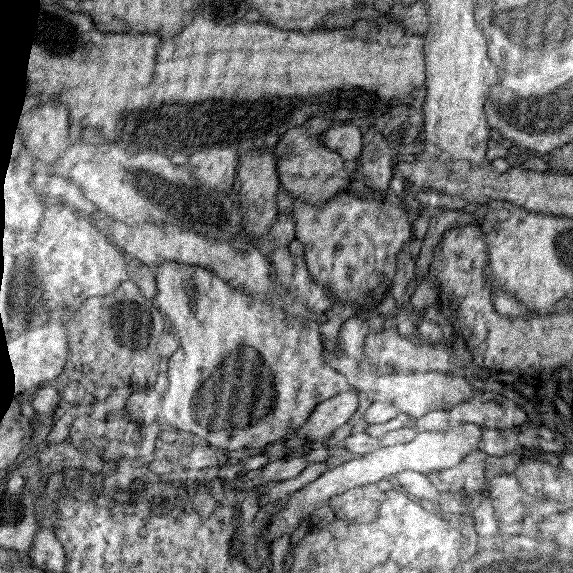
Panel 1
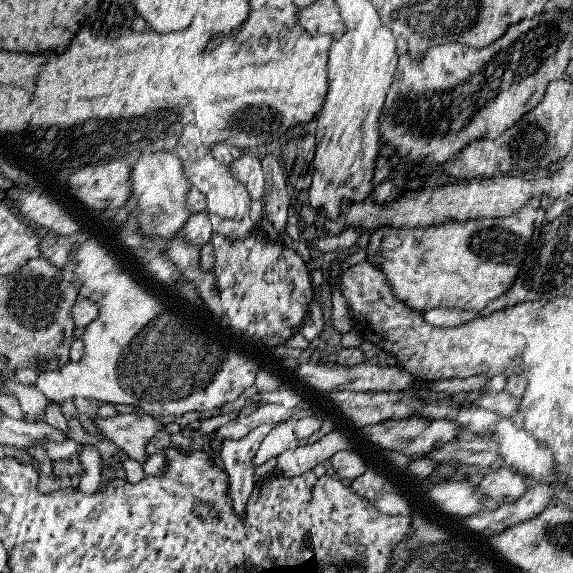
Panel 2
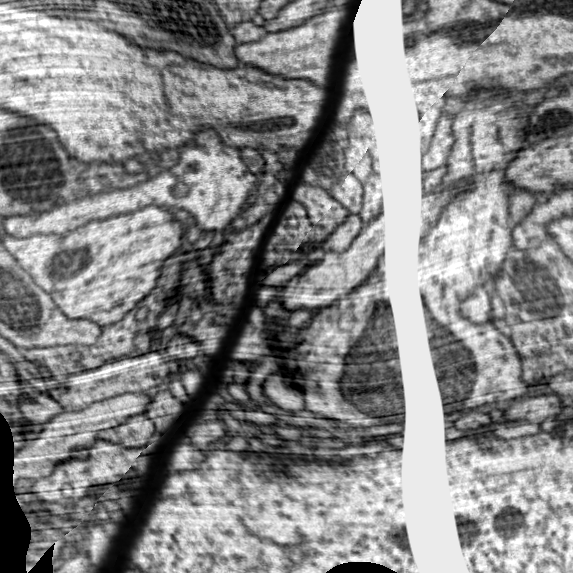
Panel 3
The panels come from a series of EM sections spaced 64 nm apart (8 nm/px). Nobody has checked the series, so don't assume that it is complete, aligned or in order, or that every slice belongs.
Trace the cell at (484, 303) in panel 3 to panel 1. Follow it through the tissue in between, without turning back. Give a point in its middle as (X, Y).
(166, 344)

